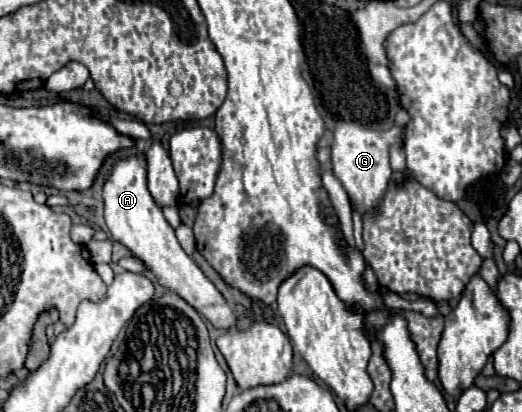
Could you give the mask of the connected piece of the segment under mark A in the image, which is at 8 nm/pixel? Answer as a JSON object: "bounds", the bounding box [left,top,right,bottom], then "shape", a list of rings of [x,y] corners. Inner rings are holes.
{"bounds":[102,155,236,329],"shape":[[[132,155],[116,159],[112,171],[102,187],[104,197],[104,217],[110,229],[112,241],[126,245],[136,257],[140,257],[146,267],[158,277],[158,281],[176,291],[184,301],[188,301],[198,313],[202,313],[214,327],[232,329],[236,327],[234,309],[226,303],[222,293],[212,285],[212,281],[200,271],[200,267],[186,255],[178,243],[174,229],[162,215],[162,209],[154,203],[148,191],[148,167],[144,155]]]}

